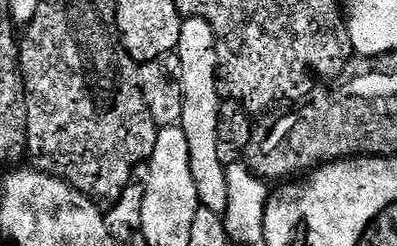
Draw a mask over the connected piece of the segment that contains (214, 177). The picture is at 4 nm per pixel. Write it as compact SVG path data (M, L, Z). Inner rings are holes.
M183 18L183 27L179 37L177 55L180 58L180 70L177 77L183 89L183 118L181 127L189 142L189 163L192 164L193 182L197 188L199 205L208 215L226 215L229 204L229 184L226 180L227 167L221 164L221 156L217 156L217 124L219 123L219 104L221 101L221 86L217 81L217 66L221 51L219 41L215 38L213 28L200 18Z

